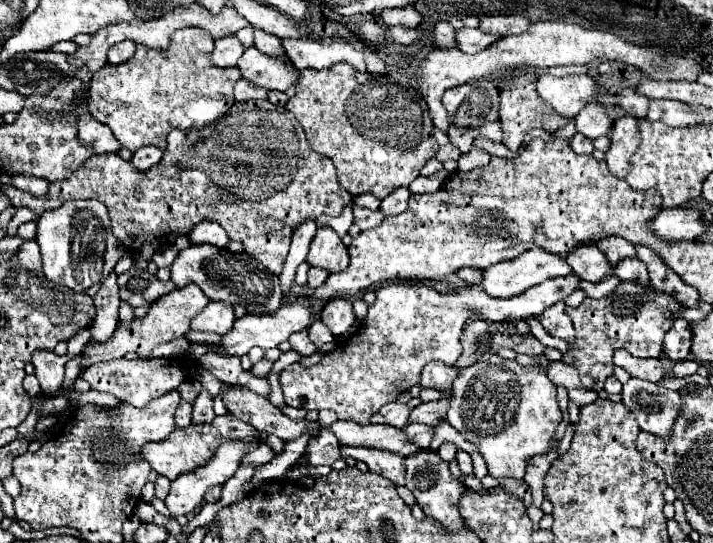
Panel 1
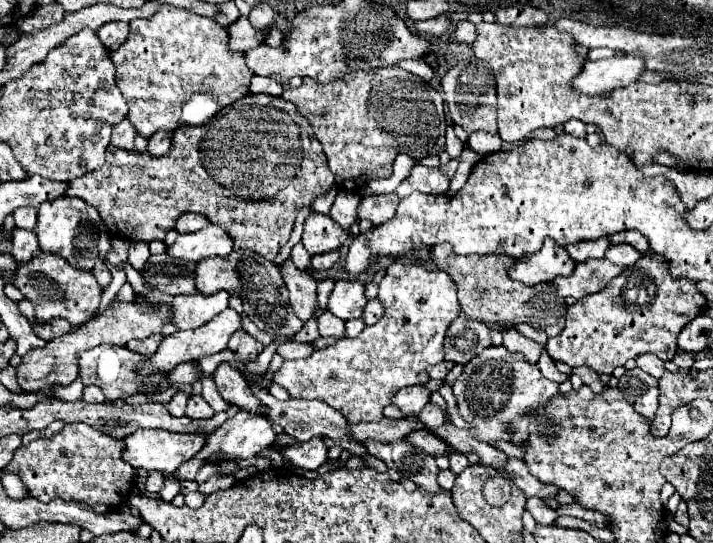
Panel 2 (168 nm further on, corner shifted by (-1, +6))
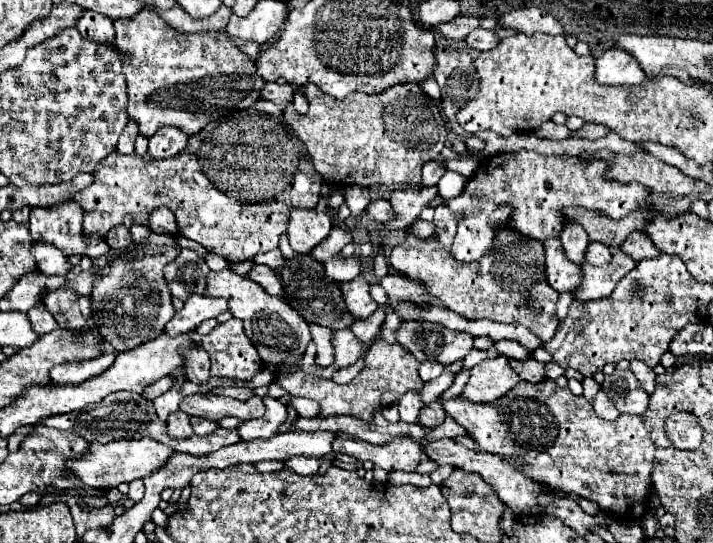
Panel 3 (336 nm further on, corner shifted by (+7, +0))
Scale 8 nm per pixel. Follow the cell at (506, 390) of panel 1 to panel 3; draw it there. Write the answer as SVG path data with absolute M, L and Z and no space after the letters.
M501 355L497 359L485 359L475 365L461 395L473 403L495 401L519 381L519 375L515 375L515 371L507 363L507 357Z

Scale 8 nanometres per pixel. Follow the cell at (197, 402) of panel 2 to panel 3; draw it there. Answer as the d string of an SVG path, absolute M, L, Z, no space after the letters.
M175 411L175 413L169 415L169 419L167 419L167 435L171 439L187 439L187 437L193 435L193 429L191 429L187 413Z

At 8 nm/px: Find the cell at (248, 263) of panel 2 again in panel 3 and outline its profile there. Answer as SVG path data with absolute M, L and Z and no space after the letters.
M223 269L219 273L211 271L207 277L207 295L209 297L225 297L229 301L231 315L245 323L245 335L257 347L257 351L265 363L277 365L283 359L287 359L289 355L305 353L307 343L311 341L309 323L303 317L299 317L297 311L291 309L285 301L275 299L273 295L267 295L263 291L263 287L259 287L255 281L235 275L229 269Z

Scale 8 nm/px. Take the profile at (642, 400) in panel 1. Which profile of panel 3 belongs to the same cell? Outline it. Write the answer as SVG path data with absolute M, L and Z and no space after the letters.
M615 369L611 375L605 375L601 389L621 413L643 415L643 411L647 411L649 395L643 391L643 387L639 387L639 381L629 369Z

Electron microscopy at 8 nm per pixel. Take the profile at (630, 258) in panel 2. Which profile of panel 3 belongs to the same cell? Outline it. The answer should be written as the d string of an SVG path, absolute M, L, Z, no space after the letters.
M589 243L585 261L591 265L599 265L599 267L607 265L611 261L611 247L607 247L603 243Z

